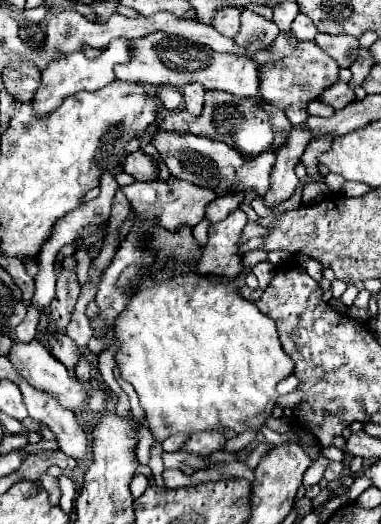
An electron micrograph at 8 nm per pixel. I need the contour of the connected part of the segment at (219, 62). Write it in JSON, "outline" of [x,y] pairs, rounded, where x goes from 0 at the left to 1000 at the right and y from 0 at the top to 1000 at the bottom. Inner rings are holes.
{"outline":[[[404,61],[394,69],[362,73],[352,76],[352,88],[352,115],[341,115],[341,122],[310,122],[310,130],[299,130],[304,149],[320,156],[457,164],[467,172],[478,172],[488,160],[530,160],[541,172],[583,172],[625,187],[682,183],[677,126],[646,107],[562,99],[530,84],[509,84],[499,76],[430,61]]]}

